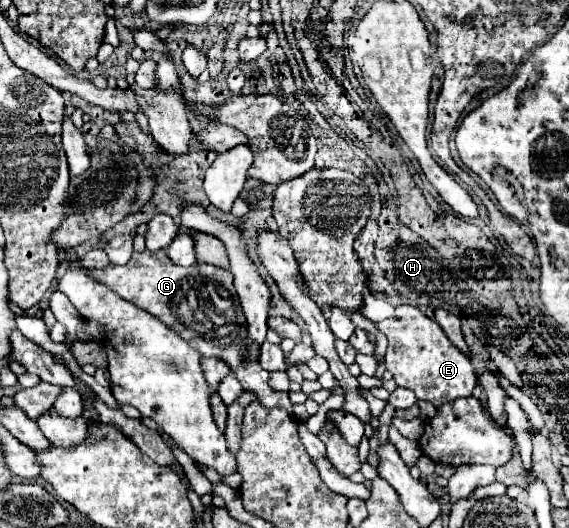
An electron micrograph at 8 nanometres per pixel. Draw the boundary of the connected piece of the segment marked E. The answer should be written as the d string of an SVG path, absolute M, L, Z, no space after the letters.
M398 306L394 316L382 320L378 330L388 338L386 350L386 370L394 374L394 382L402 388L410 388L418 400L428 400L434 406L442 406L454 398L472 396L476 388L476 374L466 358L450 340L446 338L440 324L424 316L414 306Z

